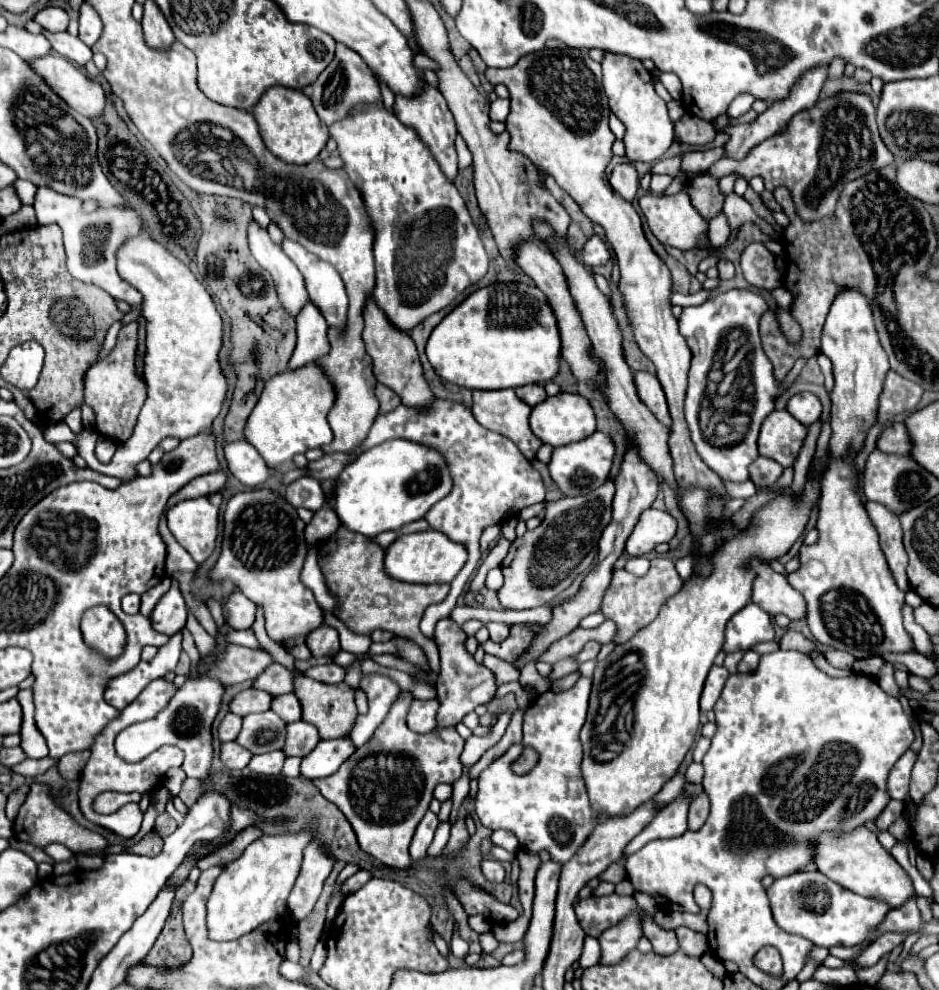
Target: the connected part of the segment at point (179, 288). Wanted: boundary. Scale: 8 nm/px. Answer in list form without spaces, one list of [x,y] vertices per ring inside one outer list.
[[[143,230],[119,250],[117,270],[121,278],[133,282],[133,286],[145,298],[141,312],[147,320],[147,400],[139,414],[135,432],[127,442],[119,444],[115,458],[109,464],[100,464],[94,456],[99,437],[95,430],[84,428],[79,434],[74,434],[61,421],[47,427],[43,436],[51,443],[71,442],[88,467],[101,474],[115,476],[121,482],[131,482],[139,476],[133,468],[147,460],[149,452],[159,444],[159,440],[175,434],[179,434],[183,440],[211,428],[213,418],[221,412],[227,396],[227,378],[219,366],[219,352],[223,348],[223,320],[205,286],[183,262],[179,262]]]

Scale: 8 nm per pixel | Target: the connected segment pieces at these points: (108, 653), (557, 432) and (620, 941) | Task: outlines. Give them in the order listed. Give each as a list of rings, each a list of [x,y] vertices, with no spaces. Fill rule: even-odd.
[[[105,606],[91,608],[87,610],[87,614],[83,614],[81,632],[87,646],[95,648],[105,658],[113,660],[123,654],[127,638],[125,628],[111,614],[111,610],[105,610]]]
[[[559,392],[557,396],[549,396],[547,400],[543,400],[539,406],[533,408],[531,412],[531,430],[545,442],[551,446],[565,446],[571,444],[575,440],[583,440],[589,434],[593,434],[595,428],[595,412],[589,404],[587,398],[583,398],[581,394],[569,394],[569,392]]]
[[[631,913],[619,926],[613,926],[611,930],[603,932],[601,942],[601,964],[615,964],[619,962],[629,950],[637,948],[642,936],[641,923],[636,913]]]

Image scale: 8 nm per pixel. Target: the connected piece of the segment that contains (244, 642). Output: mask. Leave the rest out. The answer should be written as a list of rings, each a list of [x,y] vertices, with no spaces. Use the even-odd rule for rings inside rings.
[[[233,630],[231,634],[231,644],[241,644],[241,646],[247,646],[247,648],[259,648],[260,644],[253,634],[253,630]]]

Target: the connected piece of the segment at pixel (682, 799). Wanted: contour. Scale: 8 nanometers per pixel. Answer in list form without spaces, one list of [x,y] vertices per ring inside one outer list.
[[[687,792],[679,794],[671,804],[673,806],[667,804],[651,820],[651,824],[629,842],[629,846],[625,848],[625,856],[633,854],[635,850],[639,850],[641,846],[645,846],[651,840],[675,838],[675,836],[679,836],[679,834],[683,834],[687,830],[687,810],[689,810],[689,804],[691,804],[691,794],[687,794]]]

